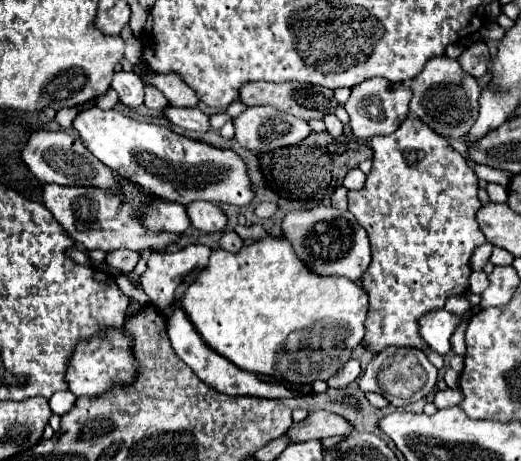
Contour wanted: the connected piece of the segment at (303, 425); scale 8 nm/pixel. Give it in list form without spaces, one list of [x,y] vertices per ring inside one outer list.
[[[315,410],[315,412],[309,412],[309,416],[305,420],[291,424],[291,428],[287,430],[287,438],[291,442],[305,442],[305,440],[313,440],[313,438],[323,440],[327,436],[351,434],[351,432],[353,432],[353,428],[343,416],[337,416],[337,414],[325,412],[325,410]]]

